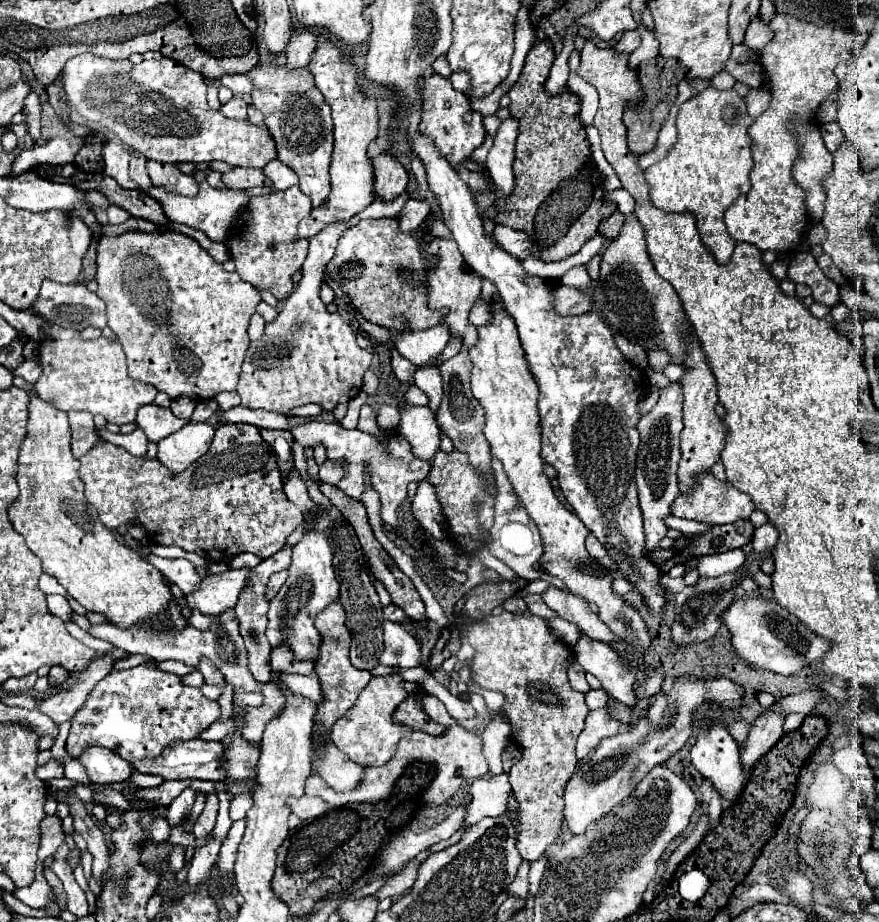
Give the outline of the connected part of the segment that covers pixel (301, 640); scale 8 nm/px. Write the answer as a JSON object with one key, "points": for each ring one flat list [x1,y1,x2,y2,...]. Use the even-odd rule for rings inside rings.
{"points":[[308,532,304,534,304,538,294,546,294,556,292,556,292,566,288,568,288,580,286,584,280,588,278,596,270,600,270,608,268,608,268,630,266,630,266,638,270,642,272,648,276,648,278,644,282,644,286,640,286,644,290,646,292,654,296,660,318,660,318,652,320,652,320,644,322,644,322,634,316,630,314,620,316,616,328,608,330,604,338,602,338,580,334,574,334,566,332,566,332,550,330,550,330,542,328,536,322,532]]}

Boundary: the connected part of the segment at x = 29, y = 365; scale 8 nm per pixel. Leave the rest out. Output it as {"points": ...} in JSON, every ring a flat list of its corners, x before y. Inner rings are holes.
{"points":[[25,360,18,368,12,370,12,373,23,377,30,384,35,384,42,375,42,368,37,361]]}

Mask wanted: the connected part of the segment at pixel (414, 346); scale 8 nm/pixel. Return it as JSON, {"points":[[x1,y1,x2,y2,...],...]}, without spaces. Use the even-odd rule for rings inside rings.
{"points":[[438,324,434,328,403,333,396,337,396,340,392,340,392,344,401,356,420,366,426,360,438,356,448,344,448,338,450,338,448,326]]}

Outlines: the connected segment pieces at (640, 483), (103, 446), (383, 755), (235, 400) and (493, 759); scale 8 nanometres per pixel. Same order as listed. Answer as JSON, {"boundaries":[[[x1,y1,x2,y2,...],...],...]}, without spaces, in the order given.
{"boundaries":[[[670,382,662,388,658,404,640,418,638,432,640,432,640,450,636,460,636,486,638,486,638,502,644,514,644,534,648,542,648,550,654,550,658,542,666,536,668,526,664,522,666,516,670,516,672,502,678,496,678,482,676,482,676,470,680,460,680,432,682,432,682,384]],[[222,424,216,428,210,450,204,458,196,460,186,474,180,474,180,478,172,478,158,460,148,460,146,456,136,458,110,442,100,442,80,458,80,478,86,484,84,492,88,502,96,506,106,528,138,524,148,532,154,544,180,546,210,562,228,562,240,552,268,558,280,550,286,544,286,538,304,522,304,514,288,502,284,494,272,446,264,442,260,430,252,424]],[[398,674,392,676,376,676,368,686,360,692,356,704,334,722,332,726,332,742,356,764,360,766,382,766,392,758,396,750,396,742,410,732,408,726,394,724,392,712,406,698,406,690,402,688,402,678]],[[222,392,216,396,216,402,222,410,228,410,228,408,234,408,240,404,240,396,238,396,238,392]],[[494,716,482,730,482,754,490,764,492,774,503,772,502,748,510,742,510,724,504,716]]]}

